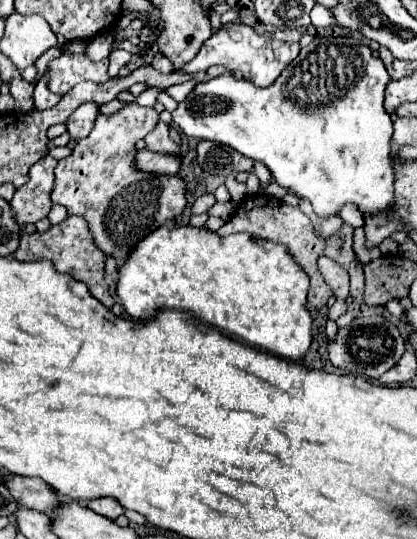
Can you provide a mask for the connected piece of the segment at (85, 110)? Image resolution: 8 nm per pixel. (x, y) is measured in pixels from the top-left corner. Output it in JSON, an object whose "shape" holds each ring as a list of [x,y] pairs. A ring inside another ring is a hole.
{"shape":[[[86,102],[86,104],[80,104],[78,110],[72,112],[72,116],[66,120],[66,128],[68,128],[68,134],[76,140],[84,138],[92,126],[94,126],[94,120],[98,116],[98,106],[92,104],[92,102]]]}

